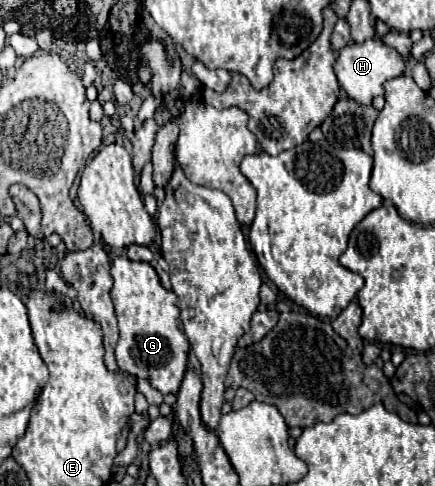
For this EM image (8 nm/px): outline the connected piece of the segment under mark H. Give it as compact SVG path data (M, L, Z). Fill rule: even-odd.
M372 39L366 43L350 43L338 53L338 61L334 65L338 83L344 87L348 97L352 97L360 105L370 105L376 95L384 93L384 81L398 77L404 73L404 59L400 53L388 45L384 45L380 39Z

